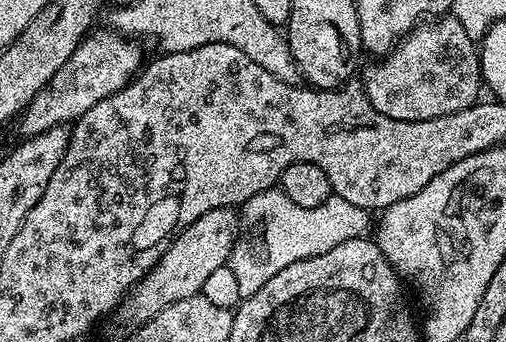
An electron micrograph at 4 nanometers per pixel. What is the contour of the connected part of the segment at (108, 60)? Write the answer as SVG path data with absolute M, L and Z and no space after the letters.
M103 27L99 33L91 32L78 44L76 51L72 51L68 63L64 63L64 67L60 67L60 71L56 71L56 75L52 75L52 79L48 79L48 83L36 94L32 103L28 103L28 107L22 110L16 121L19 138L35 137L40 131L46 131L48 127L73 123L79 117L83 117L89 109L96 107L96 103L100 103L100 99L129 85L138 76L144 64L141 48L143 49L143 46L137 40L124 37L121 33L115 33L106 27Z

